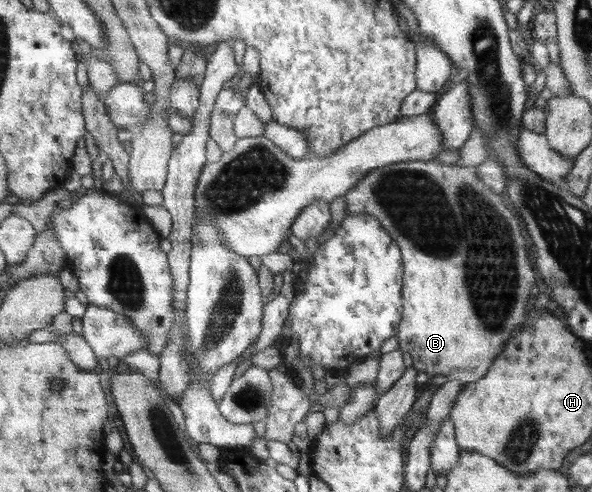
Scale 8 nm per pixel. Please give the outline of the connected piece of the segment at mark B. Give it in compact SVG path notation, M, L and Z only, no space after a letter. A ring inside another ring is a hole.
M404 161L395 162L383 167L376 167L358 181L350 190L342 196L341 202L345 207L345 214L369 214L379 219L388 236L398 246L401 254L401 303L402 314L396 329L398 349L410 356L411 366L432 379L433 376L445 376L447 380L456 380L463 385L479 380L483 375L484 365L489 363L495 355L501 351L501 347L511 336L512 328L522 323L526 314L526 300L528 292L532 292L534 286L534 270L526 252L526 240L522 236L521 220L516 217L514 210L504 204L501 196L494 194L482 181L478 181L474 174L474 167L456 165L443 165L438 161Z

